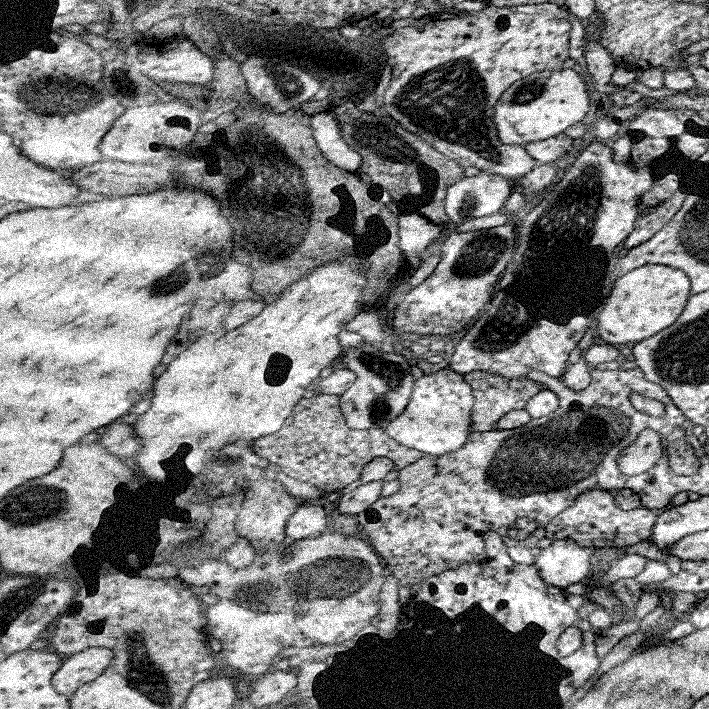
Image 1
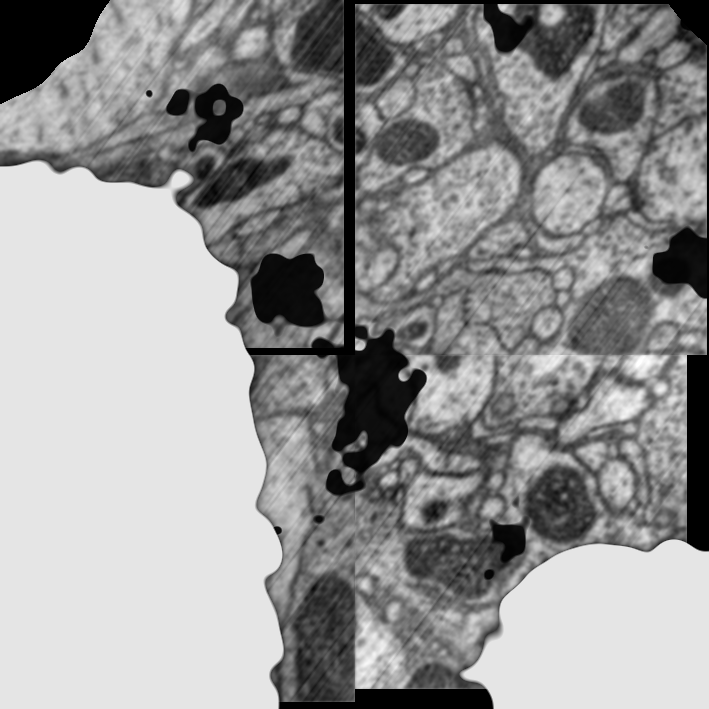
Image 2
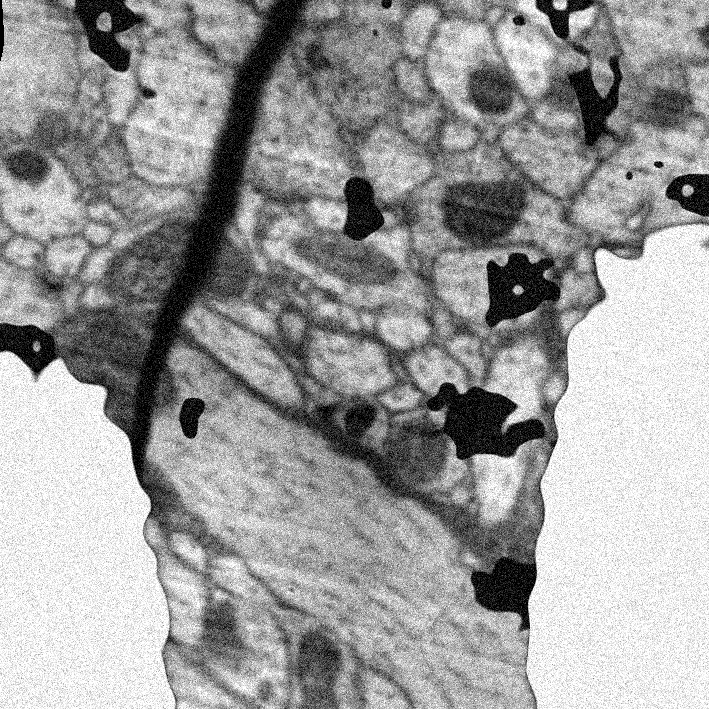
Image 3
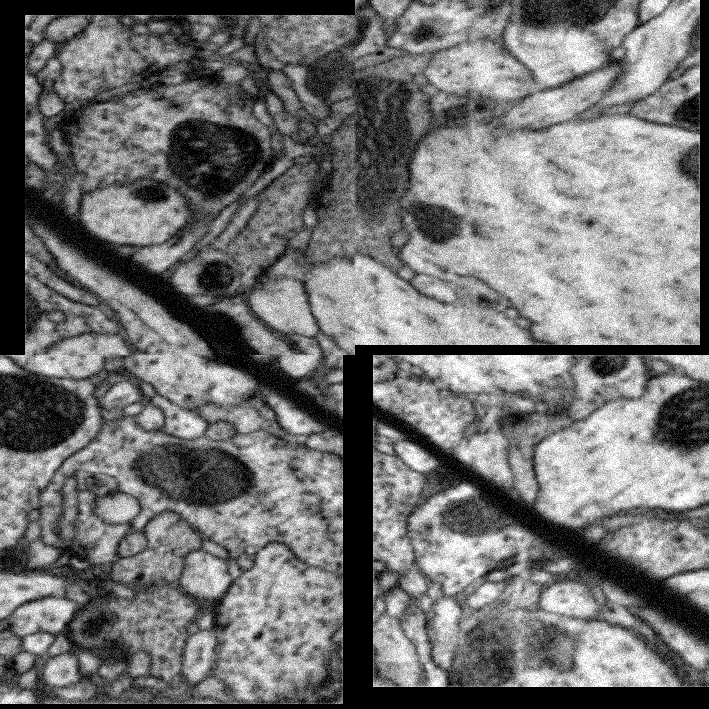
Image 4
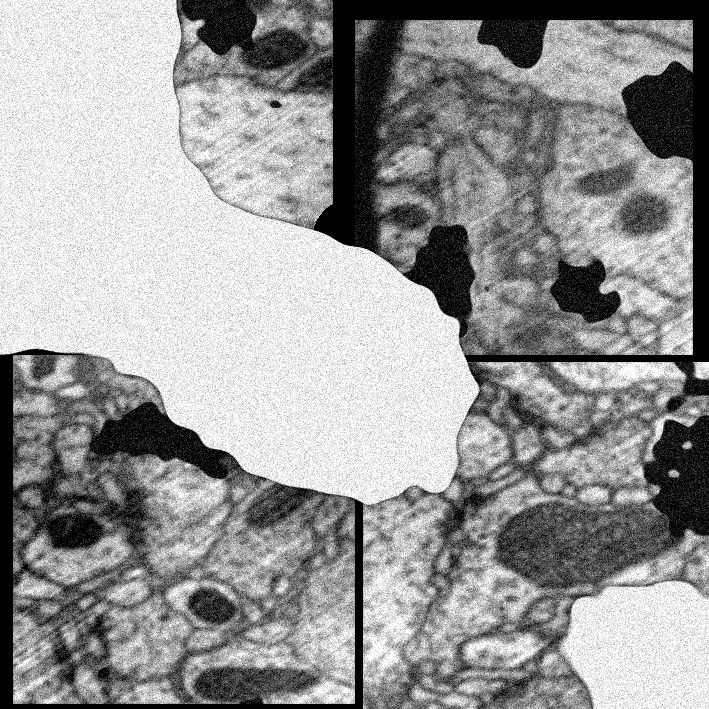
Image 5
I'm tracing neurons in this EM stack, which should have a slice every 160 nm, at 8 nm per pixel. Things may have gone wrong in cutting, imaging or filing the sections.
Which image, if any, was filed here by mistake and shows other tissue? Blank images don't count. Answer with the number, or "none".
3

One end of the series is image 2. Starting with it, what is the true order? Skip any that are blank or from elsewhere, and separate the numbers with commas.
2, 5, 1, 4

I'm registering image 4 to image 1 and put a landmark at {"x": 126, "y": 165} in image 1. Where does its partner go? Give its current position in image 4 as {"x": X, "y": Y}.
{"x": 508, "y": 108}

